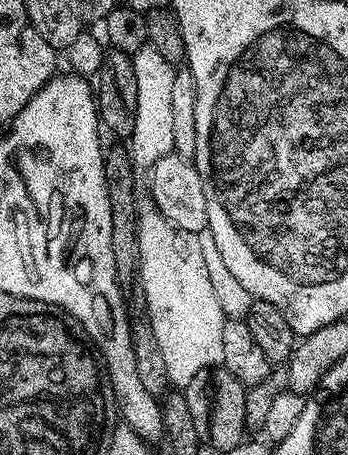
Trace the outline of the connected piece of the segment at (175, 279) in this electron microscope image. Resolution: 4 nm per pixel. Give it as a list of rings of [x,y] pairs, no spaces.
[[[153,207],[145,209],[138,213],[137,280],[146,289],[146,310],[152,319],[152,331],[156,331],[156,343],[160,343],[164,351],[164,363],[168,363],[167,380],[175,388],[185,389],[201,369],[221,366],[224,355],[224,323],[228,318],[222,313],[211,280],[208,279],[198,234],[176,227]]]

